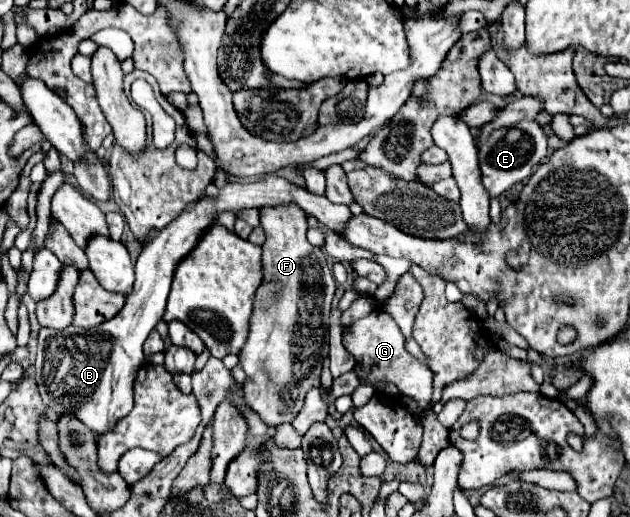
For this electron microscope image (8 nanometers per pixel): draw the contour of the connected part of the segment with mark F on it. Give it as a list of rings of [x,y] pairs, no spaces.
[[[275,205],[261,209],[261,227],[265,231],[263,243],[263,271],[265,283],[259,287],[255,297],[255,311],[251,317],[249,337],[239,353],[239,363],[247,375],[243,383],[243,401],[255,411],[261,421],[269,427],[291,423],[303,407],[303,399],[311,387],[319,385],[321,363],[329,353],[327,317],[333,299],[333,287],[325,283],[321,267],[329,267],[323,251],[307,241],[307,215],[299,205]]]

